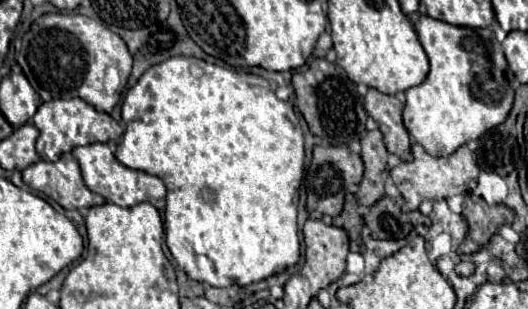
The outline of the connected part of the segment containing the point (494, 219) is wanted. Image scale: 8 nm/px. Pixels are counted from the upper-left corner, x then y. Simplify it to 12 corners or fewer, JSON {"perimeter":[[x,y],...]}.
{"perimeter":[[465,196],[469,232],[457,254],[479,252],[505,218],[479,196]]}

